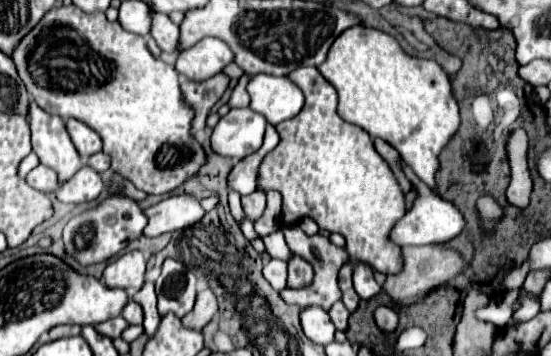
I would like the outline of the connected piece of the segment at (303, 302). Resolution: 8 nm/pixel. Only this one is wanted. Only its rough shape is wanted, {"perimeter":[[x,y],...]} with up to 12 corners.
{"perimeter":[[284,226],[292,254],[314,268],[312,286],[284,288],[286,304],[328,310],[342,298],[348,252],[328,238]]}

